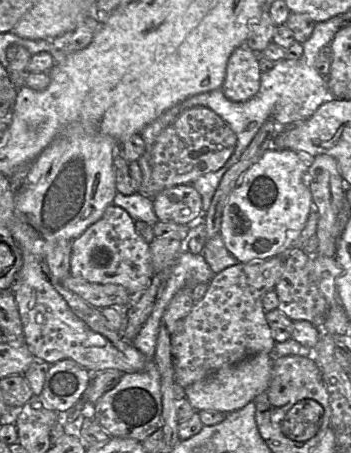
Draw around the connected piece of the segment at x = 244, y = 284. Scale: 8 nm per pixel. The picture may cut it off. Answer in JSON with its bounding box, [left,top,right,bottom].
[172,257,285,387]

